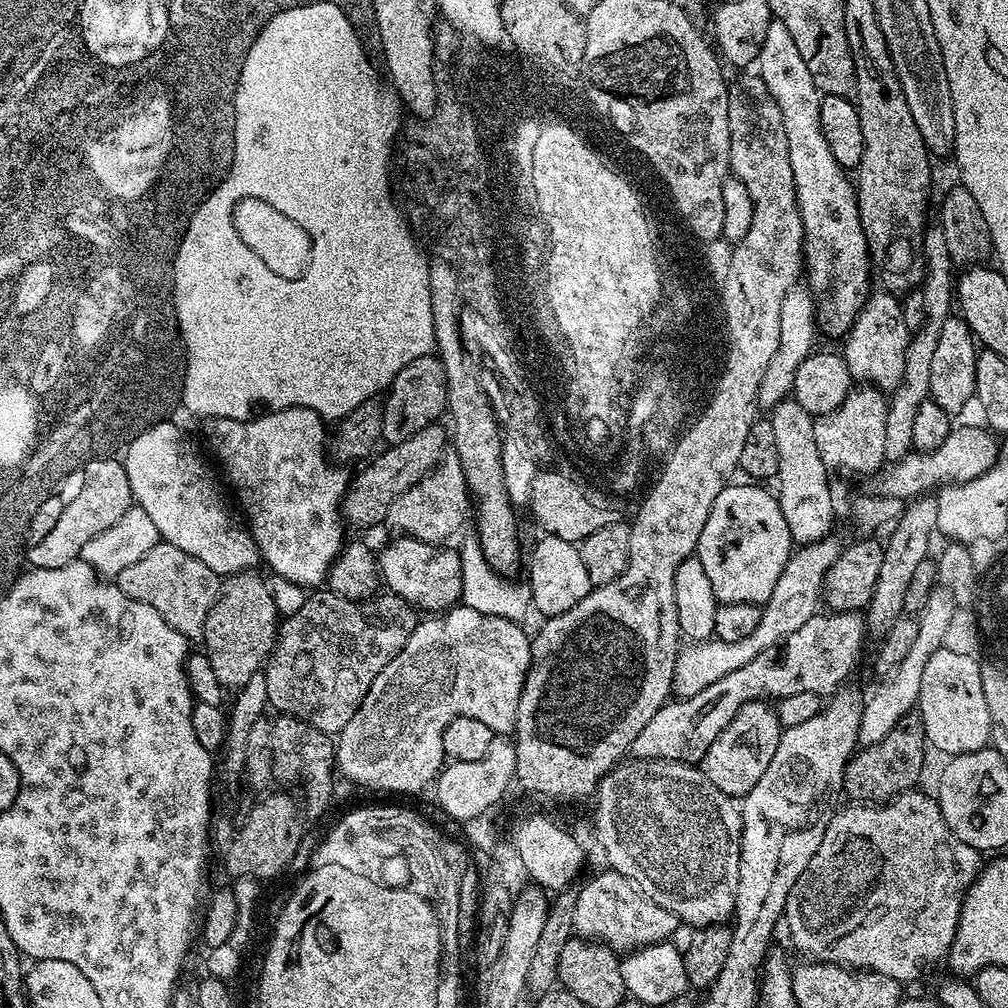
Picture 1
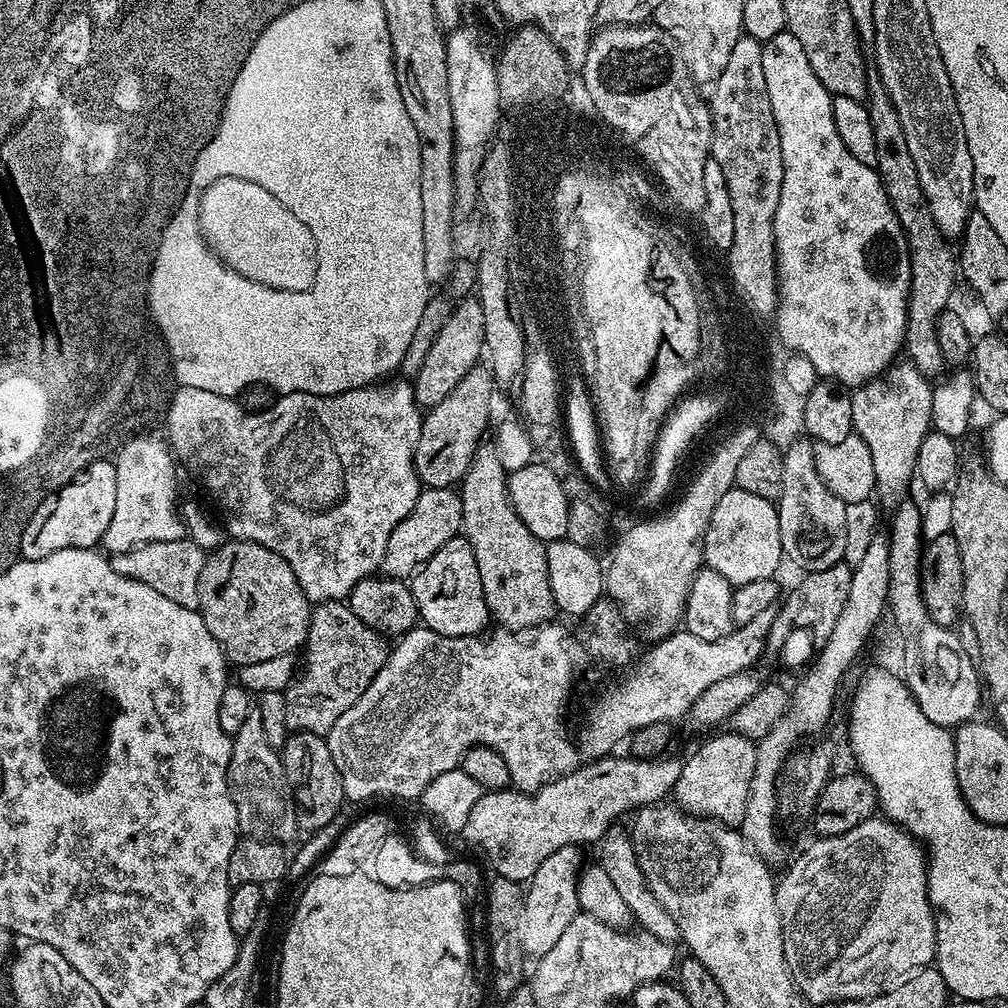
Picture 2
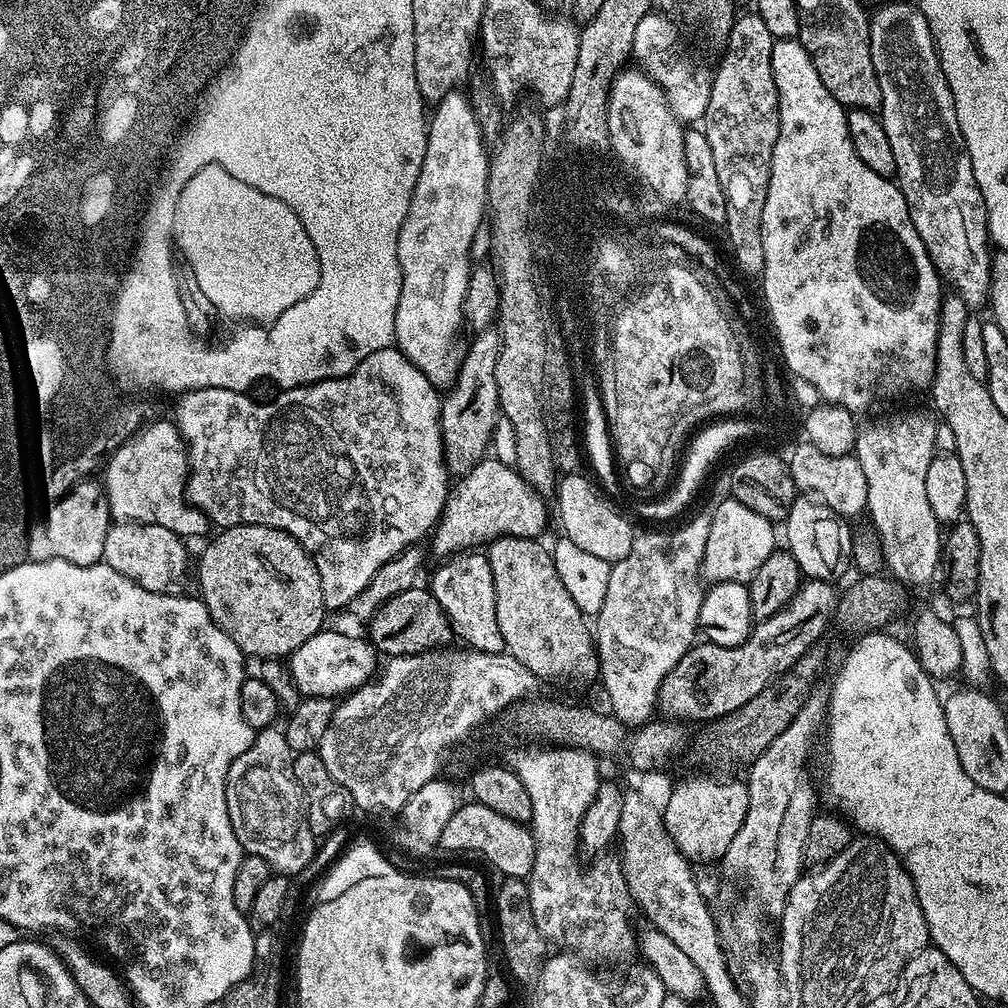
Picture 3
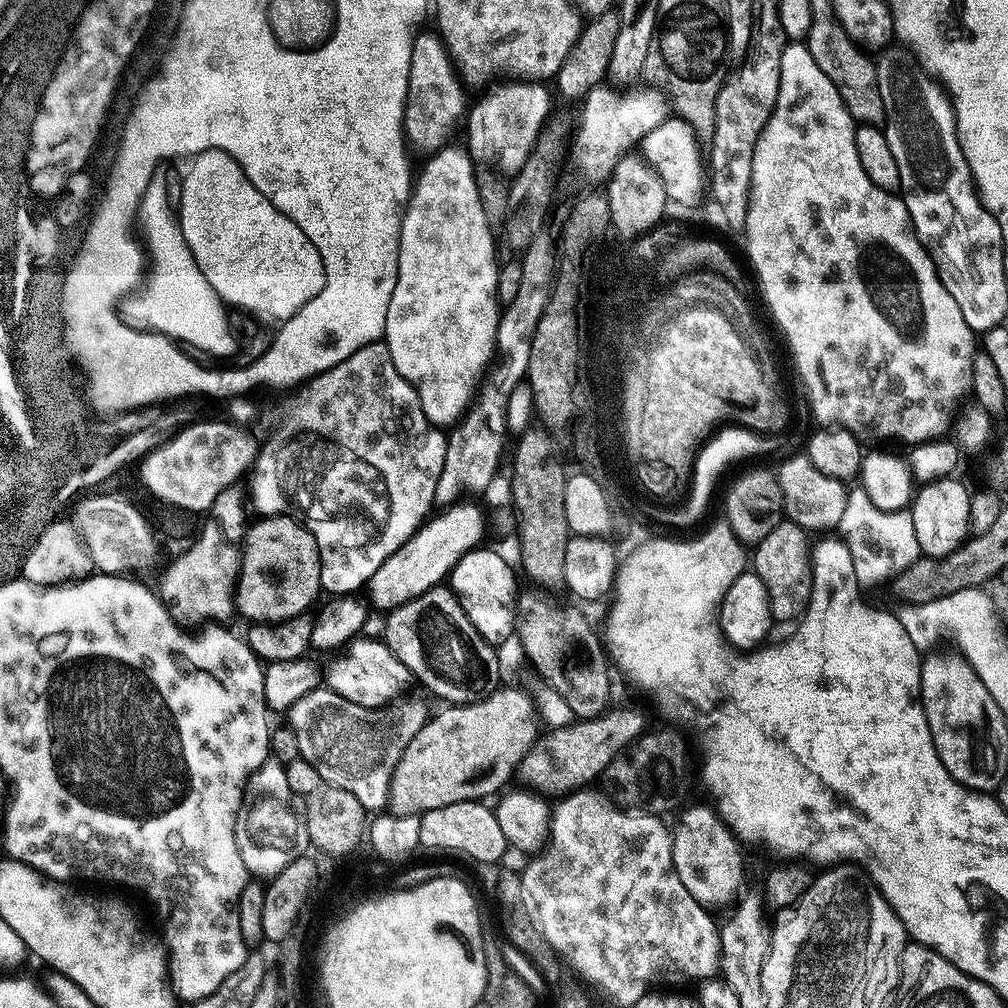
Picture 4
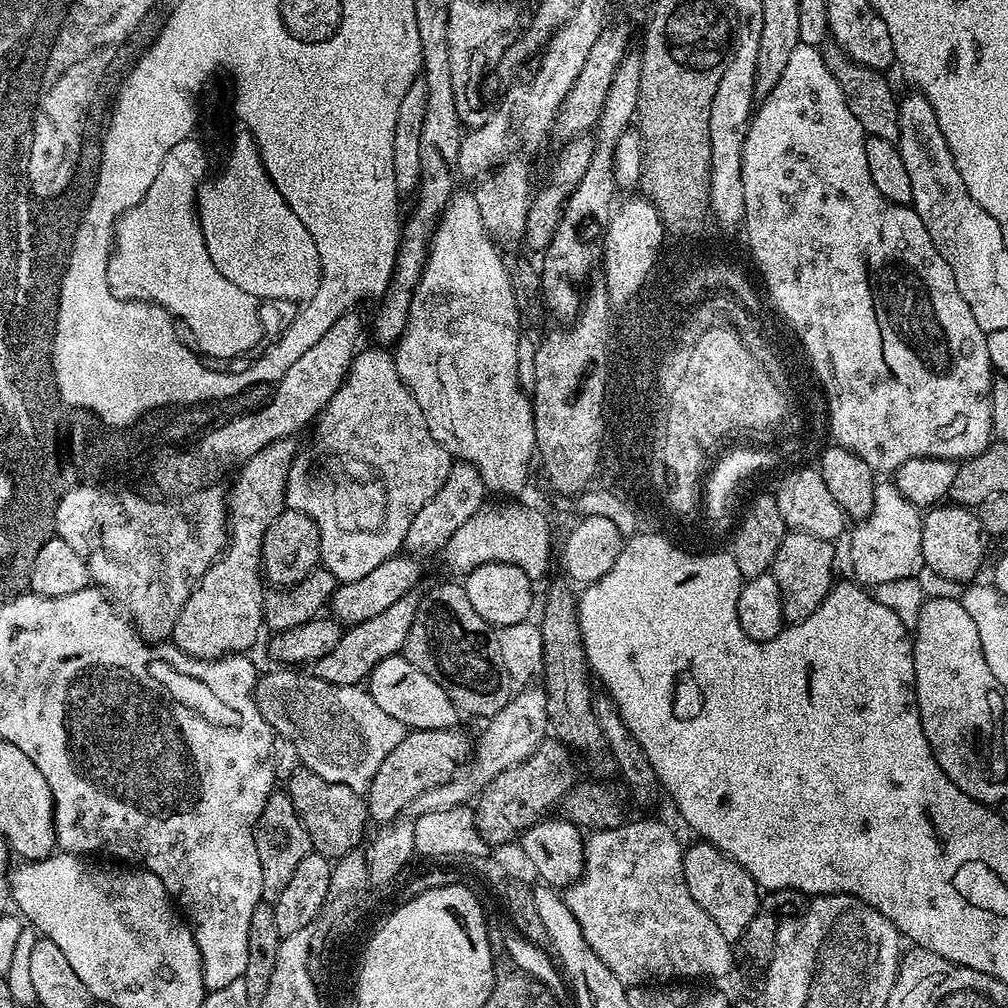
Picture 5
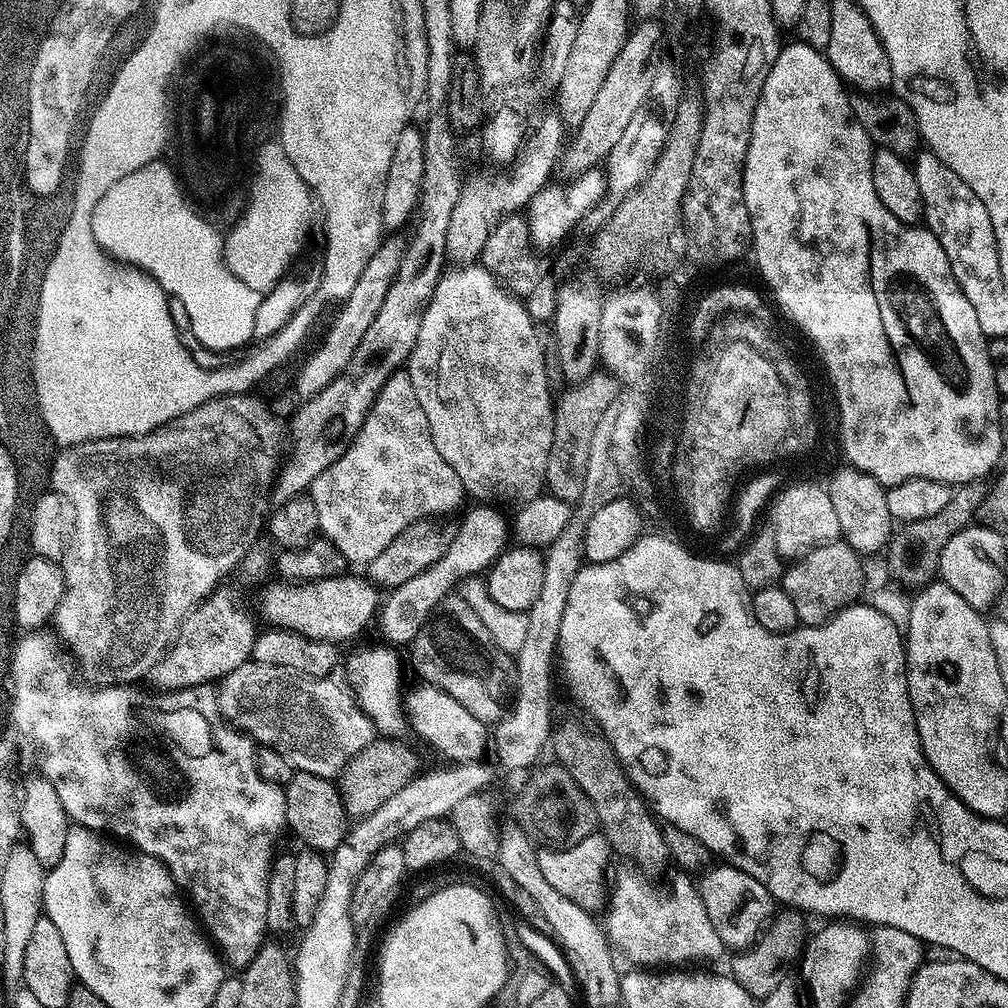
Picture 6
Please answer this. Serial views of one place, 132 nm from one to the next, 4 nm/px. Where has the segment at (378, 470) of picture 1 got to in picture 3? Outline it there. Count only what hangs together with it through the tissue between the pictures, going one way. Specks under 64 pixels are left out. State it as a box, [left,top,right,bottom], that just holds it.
[440,367,500,477]

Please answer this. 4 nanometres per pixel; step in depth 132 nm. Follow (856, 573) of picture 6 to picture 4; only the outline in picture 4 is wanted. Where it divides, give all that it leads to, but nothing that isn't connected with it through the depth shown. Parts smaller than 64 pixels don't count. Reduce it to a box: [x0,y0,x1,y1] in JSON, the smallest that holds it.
[750,518,812,621]

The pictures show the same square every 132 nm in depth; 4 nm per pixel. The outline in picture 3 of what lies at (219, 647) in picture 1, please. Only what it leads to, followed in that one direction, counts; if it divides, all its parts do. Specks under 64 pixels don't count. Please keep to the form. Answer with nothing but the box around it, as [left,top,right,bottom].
[200,524,325,658]

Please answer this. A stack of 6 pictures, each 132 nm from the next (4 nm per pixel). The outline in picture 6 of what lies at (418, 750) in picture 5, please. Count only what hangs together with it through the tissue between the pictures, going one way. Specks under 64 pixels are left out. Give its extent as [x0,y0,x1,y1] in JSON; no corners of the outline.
[338,738,418,818]

